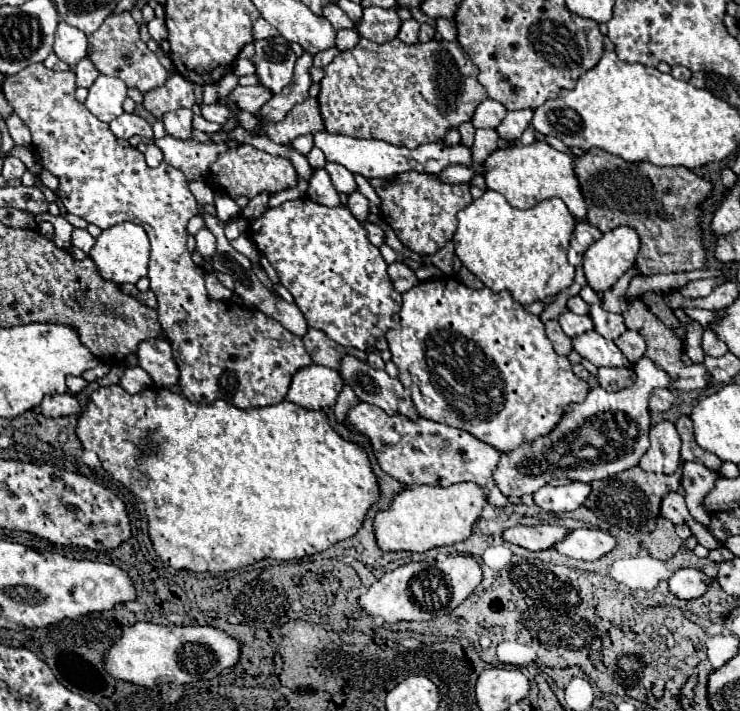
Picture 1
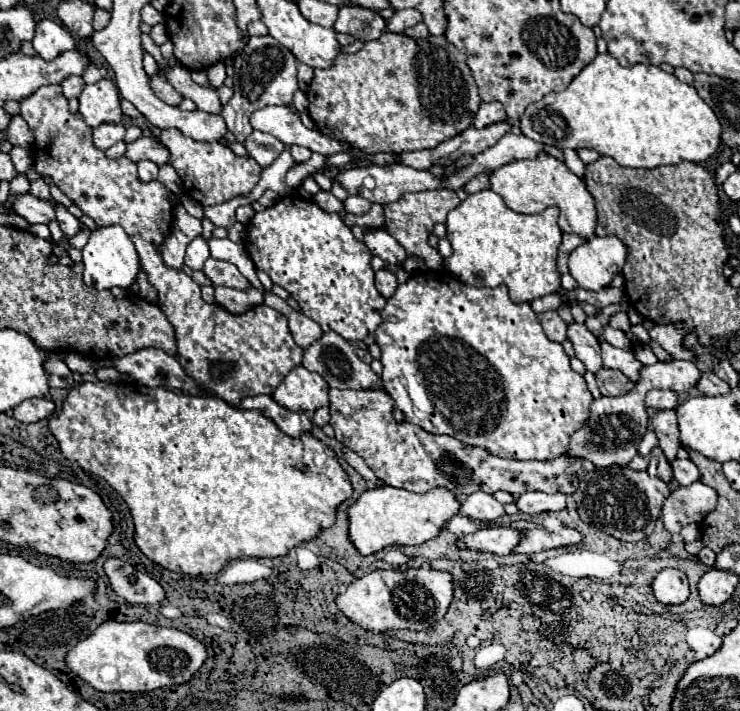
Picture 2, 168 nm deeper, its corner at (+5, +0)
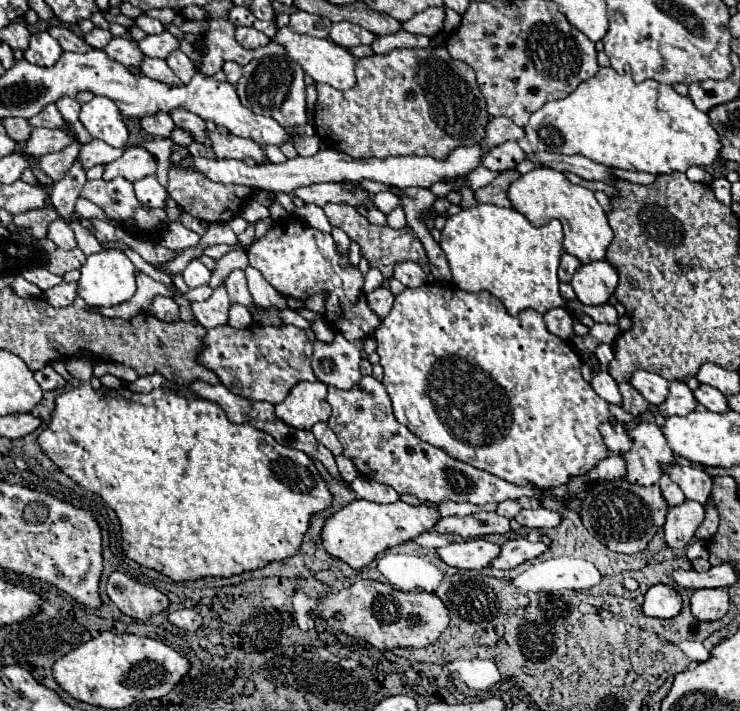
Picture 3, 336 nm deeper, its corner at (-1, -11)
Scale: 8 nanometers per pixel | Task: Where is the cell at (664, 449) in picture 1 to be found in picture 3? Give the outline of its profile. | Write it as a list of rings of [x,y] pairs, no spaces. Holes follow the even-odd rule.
[[[666,474],[660,480],[660,488],[662,488],[662,496],[666,498],[668,506],[678,506],[678,504],[682,504],[686,500],[686,496],[680,490],[680,486],[676,486]]]

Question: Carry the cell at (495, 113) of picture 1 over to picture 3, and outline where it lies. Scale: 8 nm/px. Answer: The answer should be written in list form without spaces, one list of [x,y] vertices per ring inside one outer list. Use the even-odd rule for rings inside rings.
[[[498,116],[498,118],[490,118],[490,122],[486,126],[484,144],[486,146],[500,146],[508,140],[522,140],[522,138],[524,138],[524,130],[520,126],[516,126],[506,116]]]

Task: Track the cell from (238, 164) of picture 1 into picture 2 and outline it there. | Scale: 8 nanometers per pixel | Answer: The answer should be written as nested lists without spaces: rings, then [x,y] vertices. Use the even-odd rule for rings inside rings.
[[[164,129],[160,135],[160,141],[170,151],[170,157],[172,157],[170,163],[182,179],[184,193],[190,195],[200,205],[218,205],[234,197],[248,195],[260,181],[262,167],[250,155],[240,157],[218,141],[212,141],[212,143],[196,141],[182,135],[178,129]]]

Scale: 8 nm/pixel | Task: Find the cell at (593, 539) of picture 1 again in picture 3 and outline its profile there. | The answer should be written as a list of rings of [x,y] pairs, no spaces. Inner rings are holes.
[[[524,538],[508,540],[506,544],[502,544],[500,554],[490,562],[490,568],[516,568],[518,564],[532,560],[532,558],[544,554],[546,550],[548,550],[548,546],[542,542],[532,544]]]

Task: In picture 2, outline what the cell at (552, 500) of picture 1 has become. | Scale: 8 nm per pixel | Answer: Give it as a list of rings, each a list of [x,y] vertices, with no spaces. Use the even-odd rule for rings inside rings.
[[[528,491],[528,493],[522,493],[516,501],[518,509],[522,513],[542,513],[542,511],[562,511],[566,507],[566,499],[568,495],[566,493],[536,493],[536,491]]]

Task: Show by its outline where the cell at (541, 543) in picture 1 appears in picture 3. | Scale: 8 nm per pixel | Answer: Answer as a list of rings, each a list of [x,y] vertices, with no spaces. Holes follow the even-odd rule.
[[[474,538],[466,542],[452,542],[444,548],[436,548],[438,556],[454,568],[464,568],[464,570],[482,570],[498,556],[498,548],[492,542],[486,542],[484,538]]]

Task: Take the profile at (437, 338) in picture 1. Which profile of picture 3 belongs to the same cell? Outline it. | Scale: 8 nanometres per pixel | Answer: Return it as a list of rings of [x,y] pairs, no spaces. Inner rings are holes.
[[[424,284],[422,288],[404,288],[394,300],[394,306],[390,314],[382,320],[382,324],[374,330],[372,338],[378,344],[378,356],[380,364],[384,368],[384,380],[382,384],[388,390],[388,396],[392,400],[394,416],[400,424],[404,424],[412,434],[416,434],[420,440],[442,448],[452,458],[472,464],[478,470],[490,472],[498,478],[504,478],[506,482],[512,482],[516,486],[536,486],[536,488],[554,488],[568,484],[576,476],[584,476],[588,470],[592,470],[600,460],[608,458],[610,452],[600,436],[598,426],[602,422],[614,422],[614,416],[608,410],[608,404],[592,390],[592,386],[582,378],[582,358],[576,356],[576,352],[570,348],[570,344],[554,334],[548,332],[544,318],[536,310],[522,310],[518,316],[510,316],[504,308],[504,304],[490,292],[464,292],[456,288],[454,284]]]

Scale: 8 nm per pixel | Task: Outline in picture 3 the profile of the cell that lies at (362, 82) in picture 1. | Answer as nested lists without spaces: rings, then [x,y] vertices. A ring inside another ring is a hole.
[[[446,48],[394,50],[386,56],[374,54],[370,58],[360,58],[356,62],[356,78],[358,82],[350,90],[336,90],[328,84],[316,84],[318,102],[314,108],[314,130],[328,148],[340,150],[354,158],[388,158],[416,154],[446,160],[448,154],[458,146],[474,146],[484,140],[488,112],[476,84],[474,70],[468,64],[450,58]]]

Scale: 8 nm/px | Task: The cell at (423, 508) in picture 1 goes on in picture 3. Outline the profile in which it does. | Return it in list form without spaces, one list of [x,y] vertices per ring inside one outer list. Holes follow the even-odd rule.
[[[352,500],[338,512],[326,518],[322,526],[322,544],[328,554],[344,560],[354,570],[368,566],[380,552],[404,544],[414,536],[428,532],[438,522],[440,514],[428,506],[410,506],[402,500],[394,504],[376,504],[368,500]]]

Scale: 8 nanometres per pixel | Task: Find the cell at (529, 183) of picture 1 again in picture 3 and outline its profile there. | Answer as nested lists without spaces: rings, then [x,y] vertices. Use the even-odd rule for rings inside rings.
[[[536,168],[512,182],[508,196],[512,200],[512,206],[520,214],[524,214],[534,226],[546,226],[552,218],[560,220],[564,226],[564,252],[576,256],[582,264],[606,258],[606,250],[614,238],[614,232],[592,190],[572,184],[558,170]]]

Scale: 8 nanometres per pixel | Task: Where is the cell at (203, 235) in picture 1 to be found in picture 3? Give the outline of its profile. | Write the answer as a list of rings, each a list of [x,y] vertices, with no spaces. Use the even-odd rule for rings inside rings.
[[[192,260],[184,272],[182,272],[182,278],[186,282],[186,286],[192,290],[192,288],[198,288],[198,286],[204,286],[210,282],[210,270],[200,262],[200,260]]]

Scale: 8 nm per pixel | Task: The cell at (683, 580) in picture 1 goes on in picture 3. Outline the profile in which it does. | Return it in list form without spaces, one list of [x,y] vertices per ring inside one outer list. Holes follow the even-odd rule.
[[[664,584],[652,586],[644,594],[644,604],[642,612],[652,618],[674,618],[682,608],[682,598],[680,594]]]

